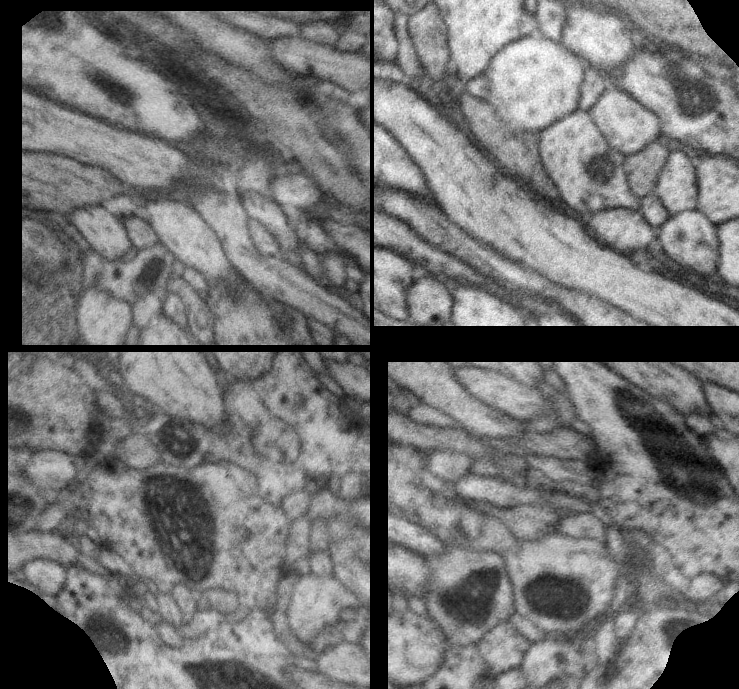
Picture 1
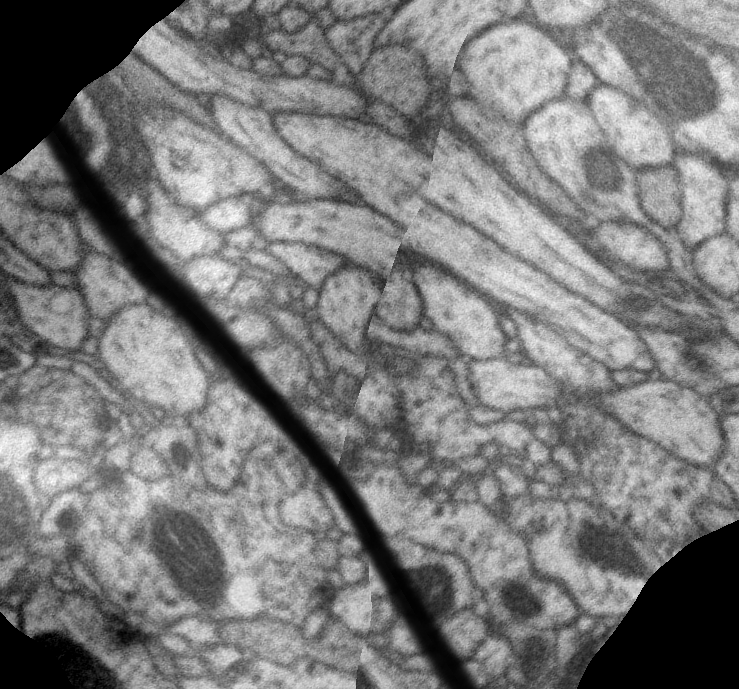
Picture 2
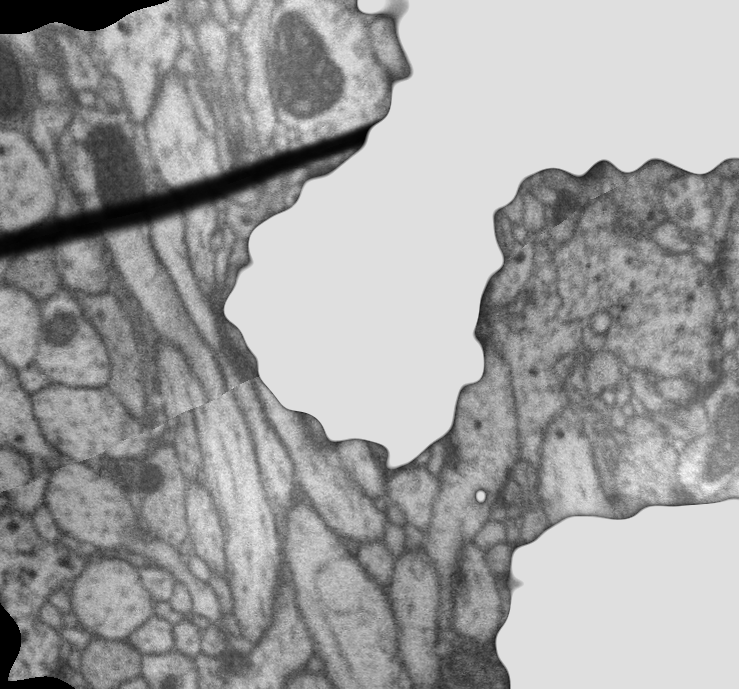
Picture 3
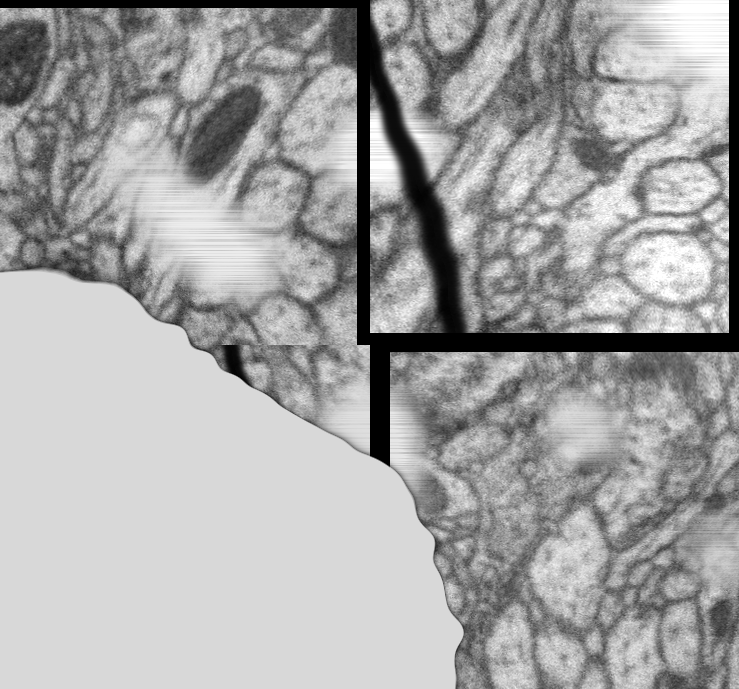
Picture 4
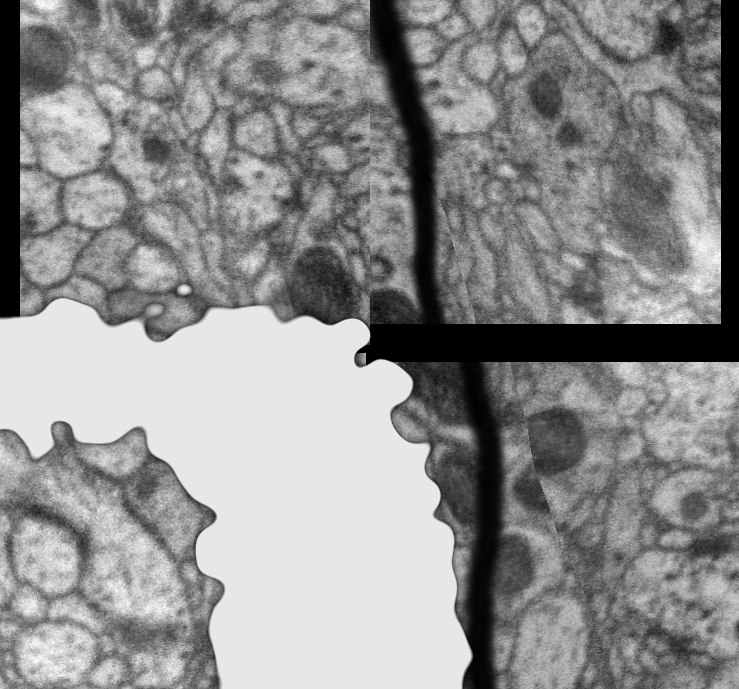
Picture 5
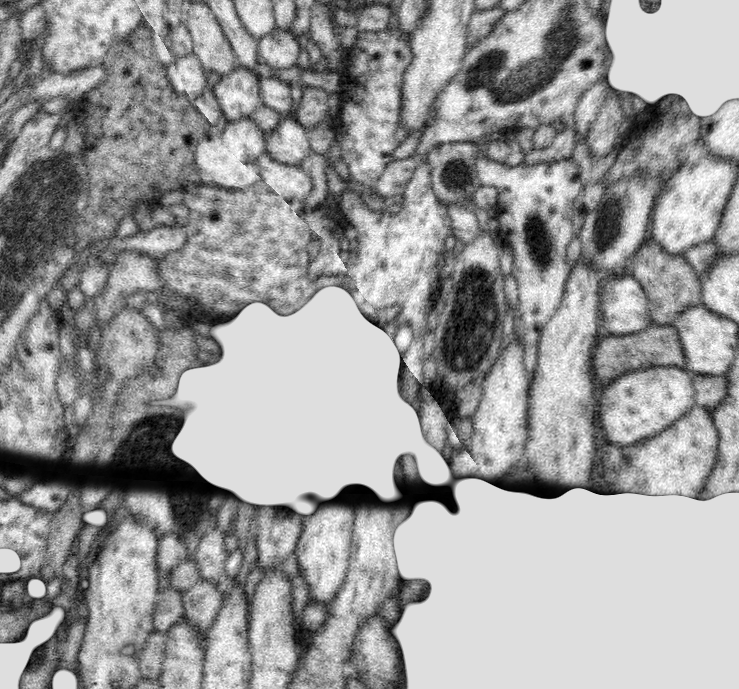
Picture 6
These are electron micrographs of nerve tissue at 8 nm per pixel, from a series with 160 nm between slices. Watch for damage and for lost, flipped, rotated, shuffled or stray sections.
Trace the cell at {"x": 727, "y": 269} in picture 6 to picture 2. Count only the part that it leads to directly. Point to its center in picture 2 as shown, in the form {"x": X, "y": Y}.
{"x": 703, "y": 188}

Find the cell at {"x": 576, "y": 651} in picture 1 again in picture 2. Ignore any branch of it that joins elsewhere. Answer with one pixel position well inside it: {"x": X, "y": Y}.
{"x": 493, "y": 652}

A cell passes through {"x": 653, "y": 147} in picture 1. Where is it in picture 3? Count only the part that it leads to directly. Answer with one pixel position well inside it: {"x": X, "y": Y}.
{"x": 35, "y": 271}

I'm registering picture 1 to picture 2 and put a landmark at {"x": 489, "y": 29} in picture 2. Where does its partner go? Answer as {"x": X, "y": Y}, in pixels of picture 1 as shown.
{"x": 511, "y": 49}

